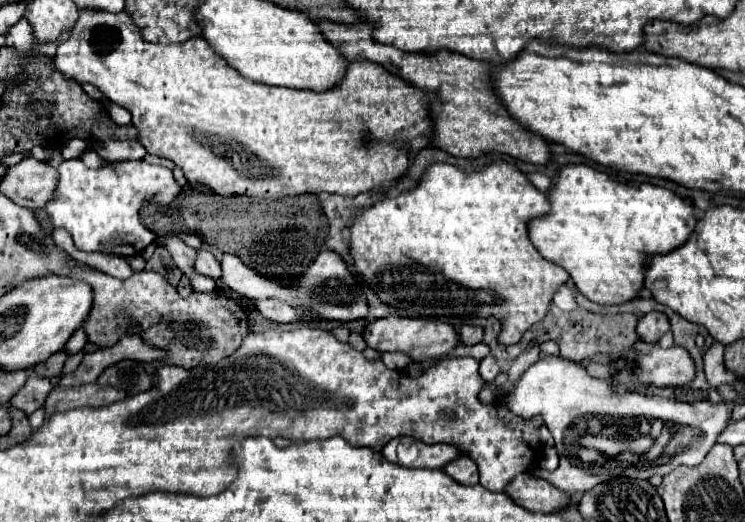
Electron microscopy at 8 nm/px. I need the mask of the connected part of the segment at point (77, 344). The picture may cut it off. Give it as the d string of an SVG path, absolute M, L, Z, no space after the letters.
M78 328L78 330L70 336L70 340L66 342L64 350L66 350L68 354L74 354L74 352L82 350L84 344L86 344L86 330L84 330L84 328Z

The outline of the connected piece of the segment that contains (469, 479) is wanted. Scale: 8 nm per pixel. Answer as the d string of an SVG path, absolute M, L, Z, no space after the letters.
M462 454L454 462L446 464L444 472L450 474L460 484L466 484L466 486L478 484L478 468L476 468L474 460L470 460L466 454Z

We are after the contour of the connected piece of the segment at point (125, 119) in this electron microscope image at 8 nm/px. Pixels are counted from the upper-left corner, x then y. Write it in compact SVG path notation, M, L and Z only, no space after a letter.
M108 104L108 112L110 112L110 118L112 118L118 126L128 126L128 124L130 124L130 114L128 114L124 108L120 108L120 106L116 106L116 104Z

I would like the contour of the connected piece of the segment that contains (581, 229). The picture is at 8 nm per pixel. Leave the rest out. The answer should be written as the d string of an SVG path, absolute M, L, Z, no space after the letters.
M566 164L558 170L552 188L546 192L550 212L542 218L534 218L528 224L528 236L546 260L562 266L576 288L592 302L598 304L622 304L638 294L642 288L642 260L648 254L668 252L682 246L694 230L696 218L692 208L682 202L678 194L668 188L654 186L650 182L618 184L606 172L594 170L586 164Z

